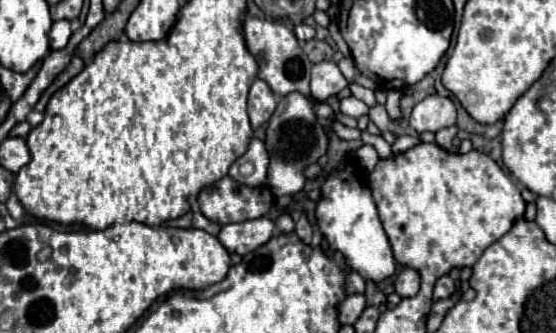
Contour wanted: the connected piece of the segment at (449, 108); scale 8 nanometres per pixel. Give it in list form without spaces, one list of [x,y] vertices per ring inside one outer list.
[[[440,94],[426,96],[422,102],[418,102],[410,116],[410,126],[420,132],[438,132],[442,128],[448,128],[456,124],[456,106],[450,98],[444,98]]]

